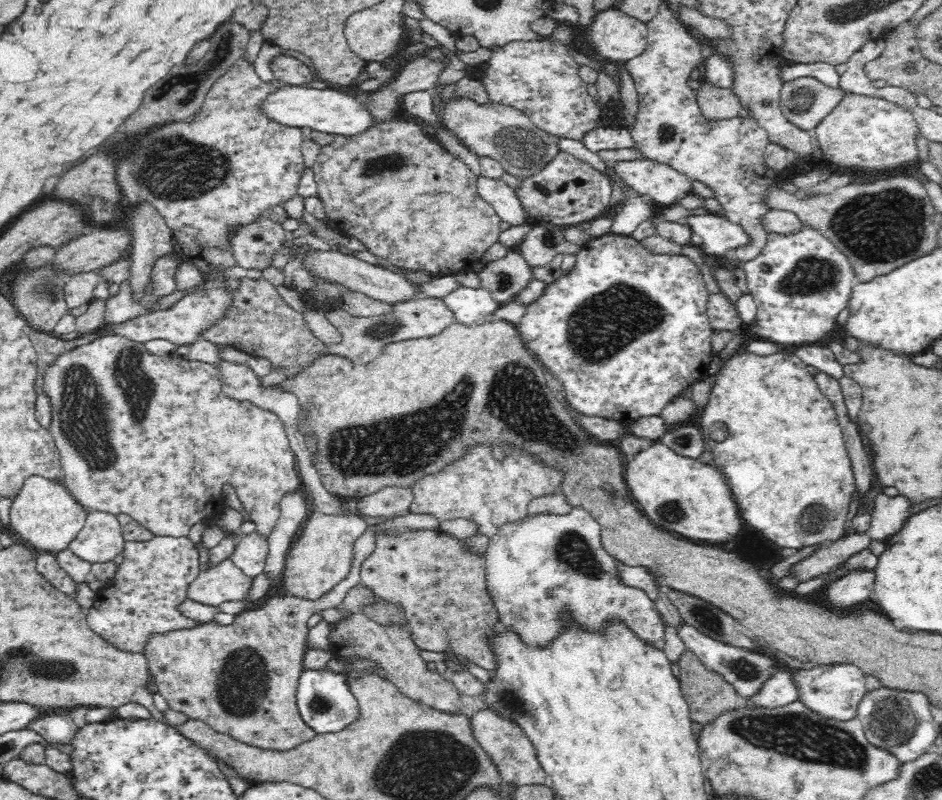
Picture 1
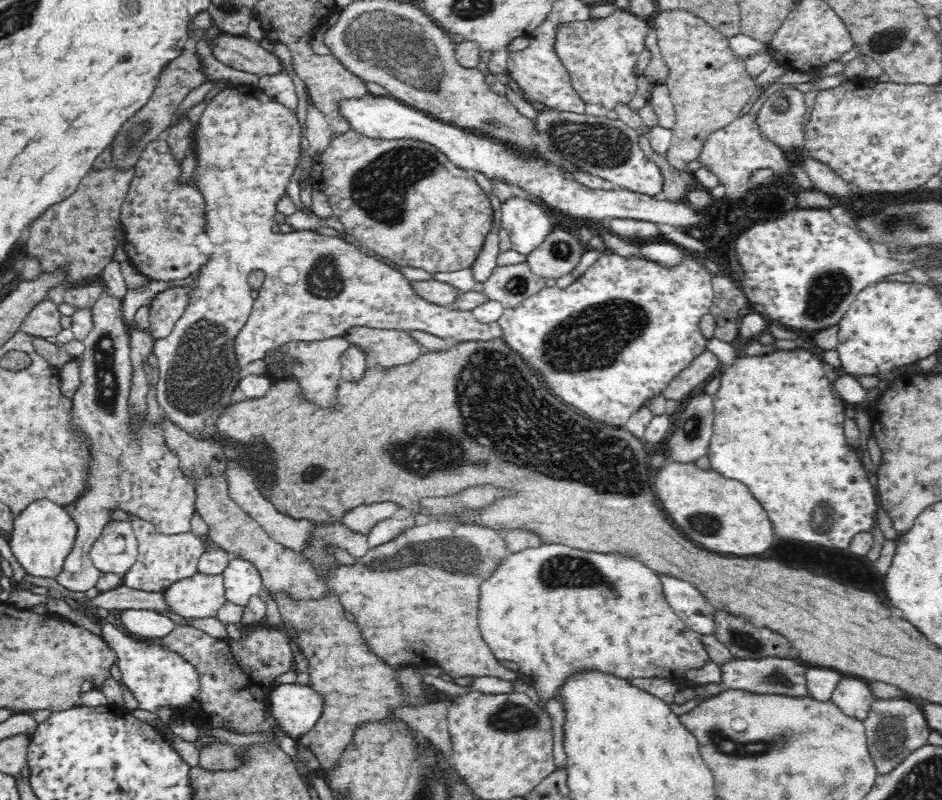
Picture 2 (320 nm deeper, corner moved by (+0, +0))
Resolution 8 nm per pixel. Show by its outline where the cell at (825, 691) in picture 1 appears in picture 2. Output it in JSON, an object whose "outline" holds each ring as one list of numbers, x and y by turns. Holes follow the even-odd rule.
{"outline":[[860,678,838,679,830,700,848,717,866,718,874,702,872,691]]}

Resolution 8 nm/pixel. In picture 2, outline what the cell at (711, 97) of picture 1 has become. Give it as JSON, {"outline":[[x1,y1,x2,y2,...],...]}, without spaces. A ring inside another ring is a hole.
{"outline":[[660,9,658,14,649,21,649,24,651,31,657,36,664,62,670,69,666,85,675,108,675,122,671,129,673,139,666,159,671,166,687,177,683,164,693,161,695,154,698,154,702,148,702,143,706,142,708,134,734,123,734,119,738,118,738,114,744,110,744,106,750,104,756,89,755,82,754,78,748,76,744,60,740,60,732,54,728,46,728,38,721,36,707,22,694,16,693,13,685,12,685,10]]}

